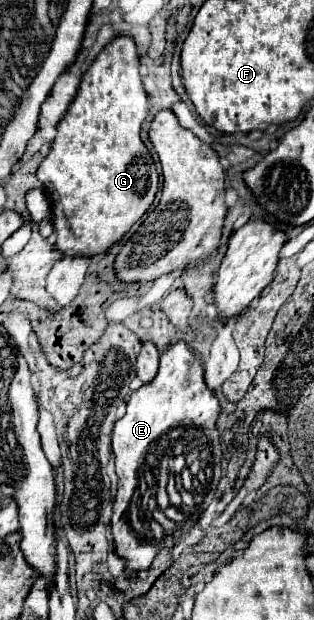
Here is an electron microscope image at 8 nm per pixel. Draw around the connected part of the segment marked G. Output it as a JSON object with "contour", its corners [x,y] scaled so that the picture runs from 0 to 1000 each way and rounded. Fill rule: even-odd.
{"contour":[[[414,60],[357,63],[261,121],[248,153],[185,202],[153,253],[121,269],[121,289],[166,321],[178,402],[197,411],[338,408],[490,324],[503,279],[446,224],[471,156],[439,111],[427,66]]]}

